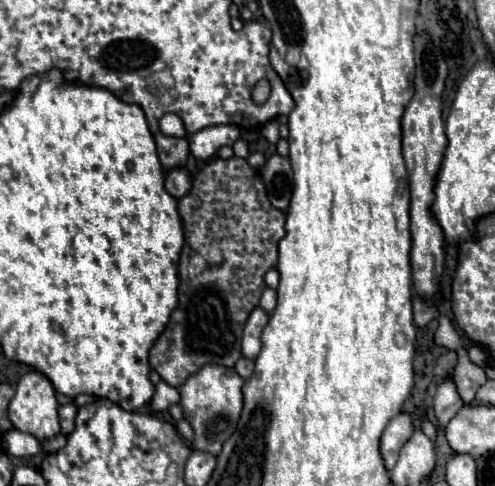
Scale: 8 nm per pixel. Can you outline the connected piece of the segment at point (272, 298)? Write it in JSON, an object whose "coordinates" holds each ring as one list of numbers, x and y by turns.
{"coordinates":[[264,288,264,292,262,292,262,300,260,300,260,306,270,314,272,310,274,310,274,306,276,306,276,290,274,288]]}

